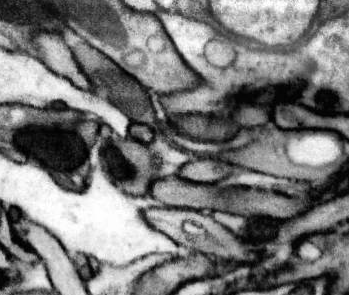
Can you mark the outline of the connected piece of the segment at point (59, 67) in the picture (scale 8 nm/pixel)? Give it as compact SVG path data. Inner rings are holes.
M44 32L44 34L36 34L36 52L42 56L42 62L56 74L68 78L72 84L76 84L82 90L92 90L90 80L86 78L86 74L80 70L74 54L70 52L70 48L64 44L64 40L58 34L52 32Z

